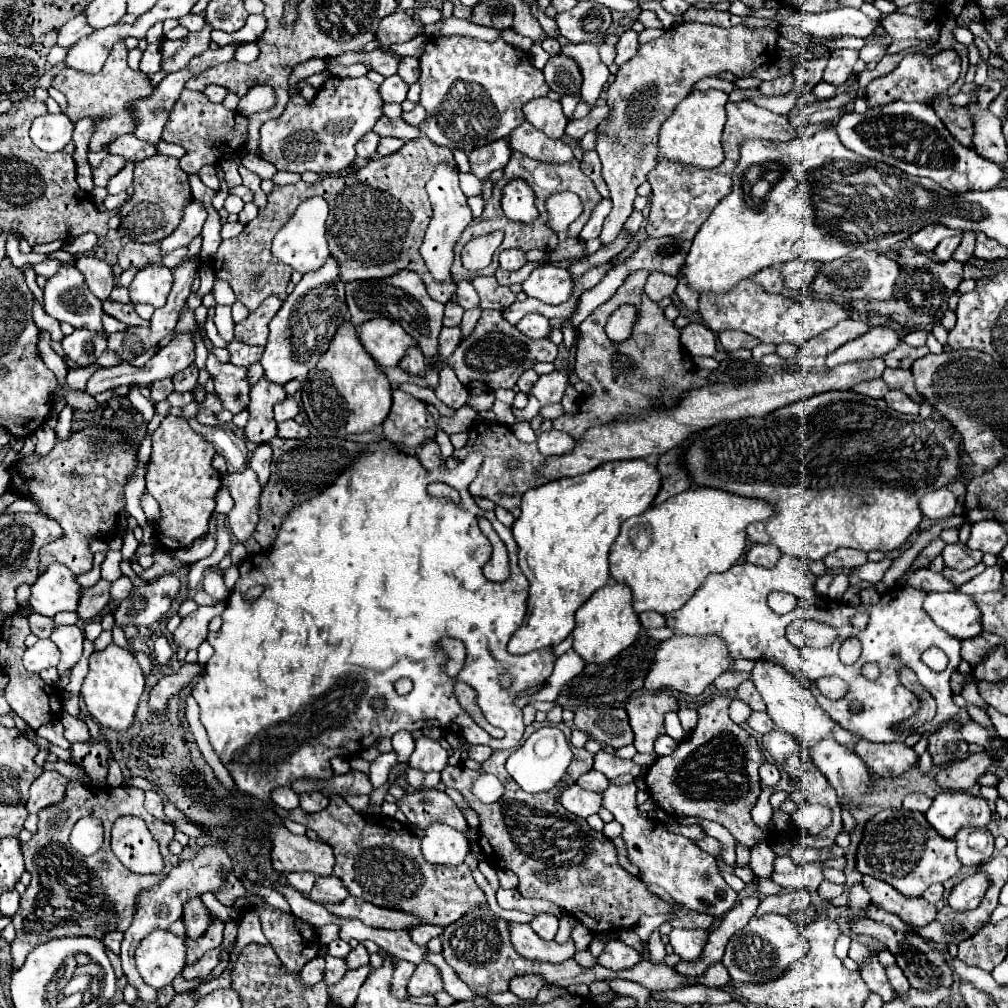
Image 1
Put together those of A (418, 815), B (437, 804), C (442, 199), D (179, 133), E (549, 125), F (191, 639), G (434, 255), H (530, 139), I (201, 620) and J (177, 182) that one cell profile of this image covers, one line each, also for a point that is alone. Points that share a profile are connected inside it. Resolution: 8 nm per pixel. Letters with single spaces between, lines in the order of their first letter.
A B
C G
D
E
F I
H
J

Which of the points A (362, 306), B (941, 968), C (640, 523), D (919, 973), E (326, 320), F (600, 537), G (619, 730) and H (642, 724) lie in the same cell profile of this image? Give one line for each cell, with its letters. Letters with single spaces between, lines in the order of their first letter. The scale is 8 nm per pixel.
A
B D
C
E
F
G
H

